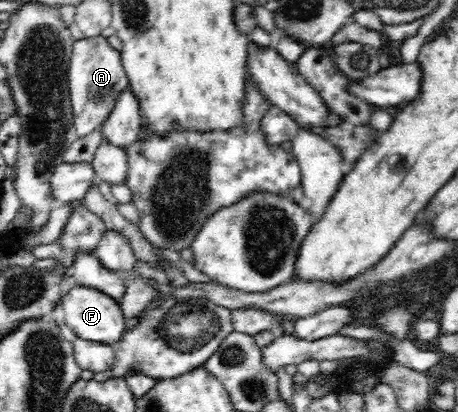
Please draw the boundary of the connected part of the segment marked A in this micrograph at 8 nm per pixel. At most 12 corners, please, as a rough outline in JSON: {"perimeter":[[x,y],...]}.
{"perimeter":[[102,36],[76,41],[67,73],[78,139],[129,89]]}

